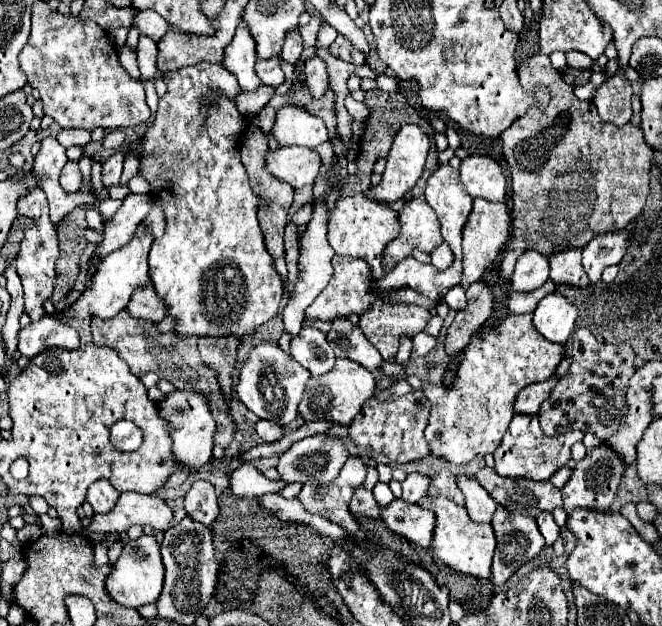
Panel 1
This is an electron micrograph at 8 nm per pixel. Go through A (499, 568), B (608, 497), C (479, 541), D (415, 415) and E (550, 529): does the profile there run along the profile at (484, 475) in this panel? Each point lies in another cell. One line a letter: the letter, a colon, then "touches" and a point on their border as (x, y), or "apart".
A: touches (516, 511)
B: touches (562, 498)
C: apart
D: apart
E: touches (543, 511)

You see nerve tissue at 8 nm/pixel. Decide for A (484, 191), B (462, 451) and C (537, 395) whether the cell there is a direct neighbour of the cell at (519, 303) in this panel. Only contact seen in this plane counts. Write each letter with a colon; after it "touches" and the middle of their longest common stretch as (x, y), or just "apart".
A: apart
B: touches (522, 313)
C: apart

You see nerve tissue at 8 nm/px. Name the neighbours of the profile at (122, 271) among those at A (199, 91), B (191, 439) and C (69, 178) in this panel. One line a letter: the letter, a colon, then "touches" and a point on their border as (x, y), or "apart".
A: touches (148, 264)
B: apart
C: apart

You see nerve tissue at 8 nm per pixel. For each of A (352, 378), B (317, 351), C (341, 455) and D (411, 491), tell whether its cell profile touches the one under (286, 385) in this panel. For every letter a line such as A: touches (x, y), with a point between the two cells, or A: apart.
A: touches (302, 395)
B: touches (301, 365)
C: apart
D: apart

